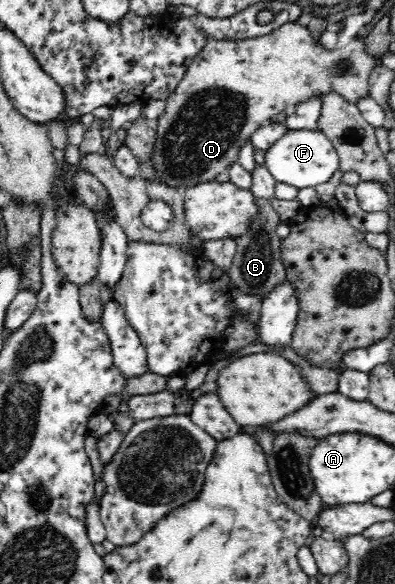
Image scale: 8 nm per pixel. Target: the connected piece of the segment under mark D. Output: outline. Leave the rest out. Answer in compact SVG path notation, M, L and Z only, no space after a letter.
M303 21L284 23L271 33L256 38L208 39L205 47L189 64L176 90L166 99L165 111L158 119L152 163L158 171L160 183L185 190L199 183L211 182L215 175L225 172L237 161L241 145L258 127L269 124L285 109L290 112L299 101L315 95L324 96L331 89L351 103L357 103L357 99L363 95L369 96L367 79L378 64L378 59L363 49L365 39L361 40L358 36L351 38L342 49L328 51L321 45L317 46Z

